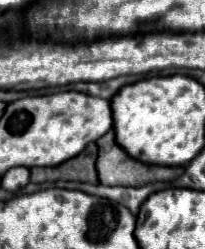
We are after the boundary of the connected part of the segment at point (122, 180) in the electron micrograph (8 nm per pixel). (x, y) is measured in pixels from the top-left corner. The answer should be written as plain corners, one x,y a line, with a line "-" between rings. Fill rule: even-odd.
113,130
105,134
101,140
97,140
97,146
97,172
99,182
105,186
143,186
149,182
169,182
183,176
185,172
183,166
157,166
131,158
117,144

